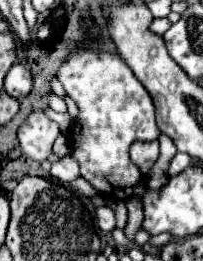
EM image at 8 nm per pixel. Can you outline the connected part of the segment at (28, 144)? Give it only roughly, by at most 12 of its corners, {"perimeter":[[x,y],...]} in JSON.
{"perimeter":[[42,111],[18,129],[24,155],[44,161],[60,129]]}

